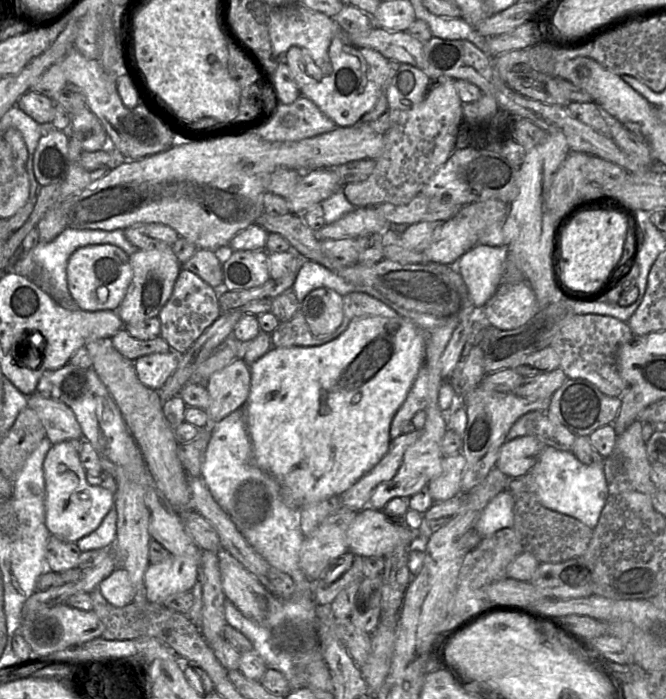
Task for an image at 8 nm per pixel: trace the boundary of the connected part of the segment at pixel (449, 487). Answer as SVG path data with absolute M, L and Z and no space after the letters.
M462 453L445 456L441 473L428 484L435 503L448 501L461 493L461 479L466 460Z

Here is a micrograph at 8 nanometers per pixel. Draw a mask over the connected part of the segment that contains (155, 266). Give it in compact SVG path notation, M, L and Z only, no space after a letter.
M172 246L152 250L138 249L129 256L132 278L121 304L116 309L125 326L137 324L158 316L170 298L174 284L182 268L173 252Z

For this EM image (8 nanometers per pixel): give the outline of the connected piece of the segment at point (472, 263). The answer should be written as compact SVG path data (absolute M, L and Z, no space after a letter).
M477 244L452 264L462 276L470 295L471 302L476 307L484 306L494 293L504 274L506 258L506 247Z

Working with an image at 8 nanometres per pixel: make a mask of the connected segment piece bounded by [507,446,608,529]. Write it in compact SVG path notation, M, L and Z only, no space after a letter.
M546 446L537 464L525 475L509 481L513 495L524 491L534 492L541 504L552 511L571 516L594 529L608 498L604 465L586 465L565 450Z

